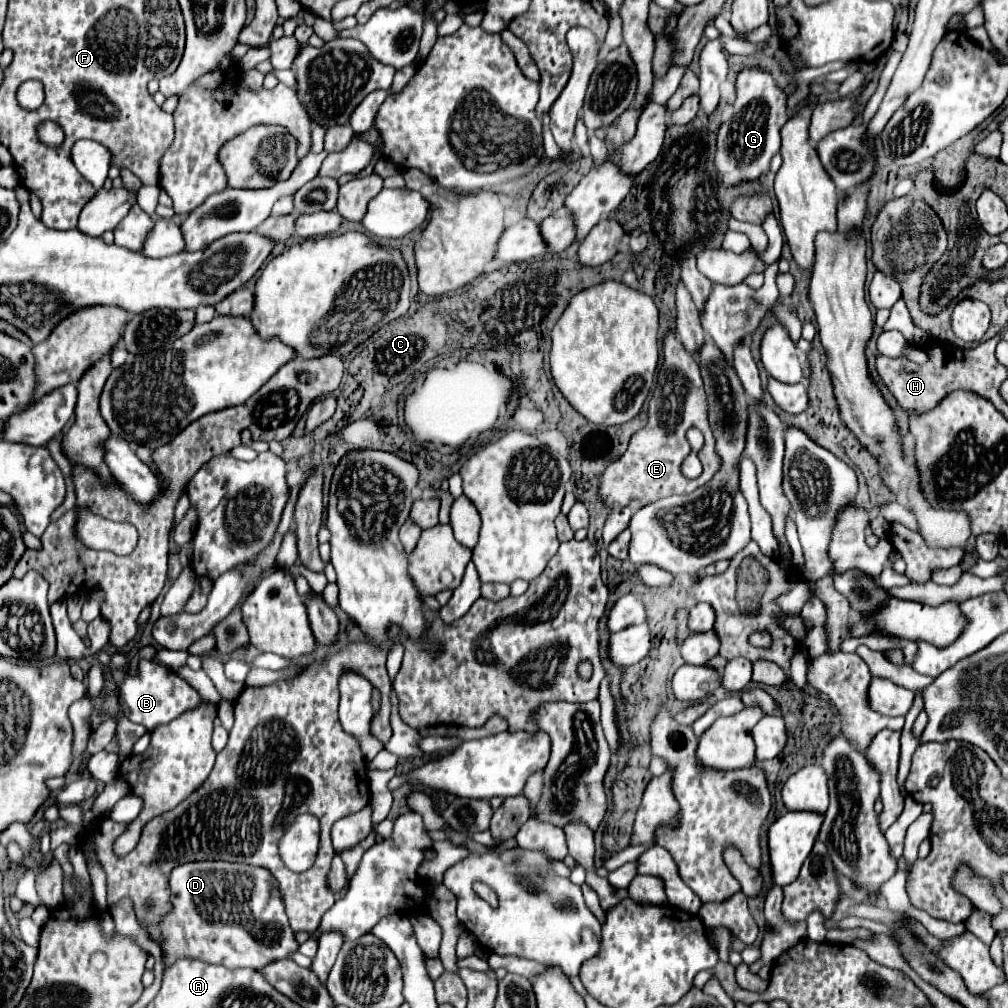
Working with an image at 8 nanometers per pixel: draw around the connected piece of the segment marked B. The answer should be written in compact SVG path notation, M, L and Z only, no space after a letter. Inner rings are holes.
M141 660L137 676L125 676L119 688L119 704L121 712L135 724L145 726L147 730L153 730L159 724L167 724L179 714L183 714L189 708L195 708L201 702L201 696L197 690L193 690L181 676L177 676L173 670L159 666L153 660Z

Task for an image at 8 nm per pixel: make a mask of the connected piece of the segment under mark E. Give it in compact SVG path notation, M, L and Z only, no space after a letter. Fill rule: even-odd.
M669 330L663 336L663 366L657 374L657 386L649 402L649 422L639 432L635 432L625 454L615 462L611 462L601 474L597 494L607 508L613 508L615 504L629 506L635 500L641 506L645 506L659 498L667 498L671 494L689 494L713 478L713 474L719 470L721 460L715 454L713 434L707 422L705 400L707 398L703 390L703 380L695 358L687 354L685 346L681 346L675 330ZM689 428L701 430L705 438L705 444L699 450L699 460L703 462L703 474L695 480L685 478L679 468L681 462L691 452L691 444L685 436Z

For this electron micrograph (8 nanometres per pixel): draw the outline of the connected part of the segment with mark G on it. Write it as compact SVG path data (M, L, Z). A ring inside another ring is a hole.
M745 68L739 72L733 118L721 124L715 156L717 174L725 186L735 186L741 180L757 180L763 172L769 170L769 162L781 146L779 130L787 122L785 104L787 96L775 84L769 72L761 72L759 68Z

